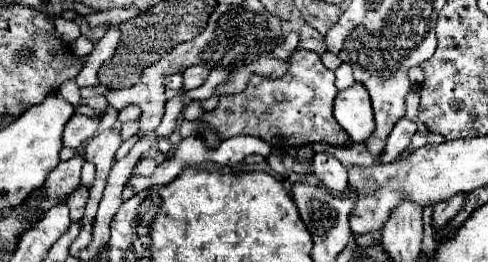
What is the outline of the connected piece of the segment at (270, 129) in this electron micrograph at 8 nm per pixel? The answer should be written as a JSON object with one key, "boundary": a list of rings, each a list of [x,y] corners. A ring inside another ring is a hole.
{"boundary":[[[298,49],[288,59],[286,75],[278,79],[266,79],[266,75],[252,75],[246,91],[242,95],[222,95],[218,107],[206,113],[202,119],[220,131],[220,137],[212,131],[202,131],[210,147],[216,147],[220,139],[230,139],[236,135],[252,135],[264,139],[274,149],[288,151],[290,147],[304,147],[312,143],[328,143],[334,147],[350,145],[350,137],[342,131],[332,115],[332,101],[338,93],[334,85],[334,71],[322,65],[314,51]]]}

